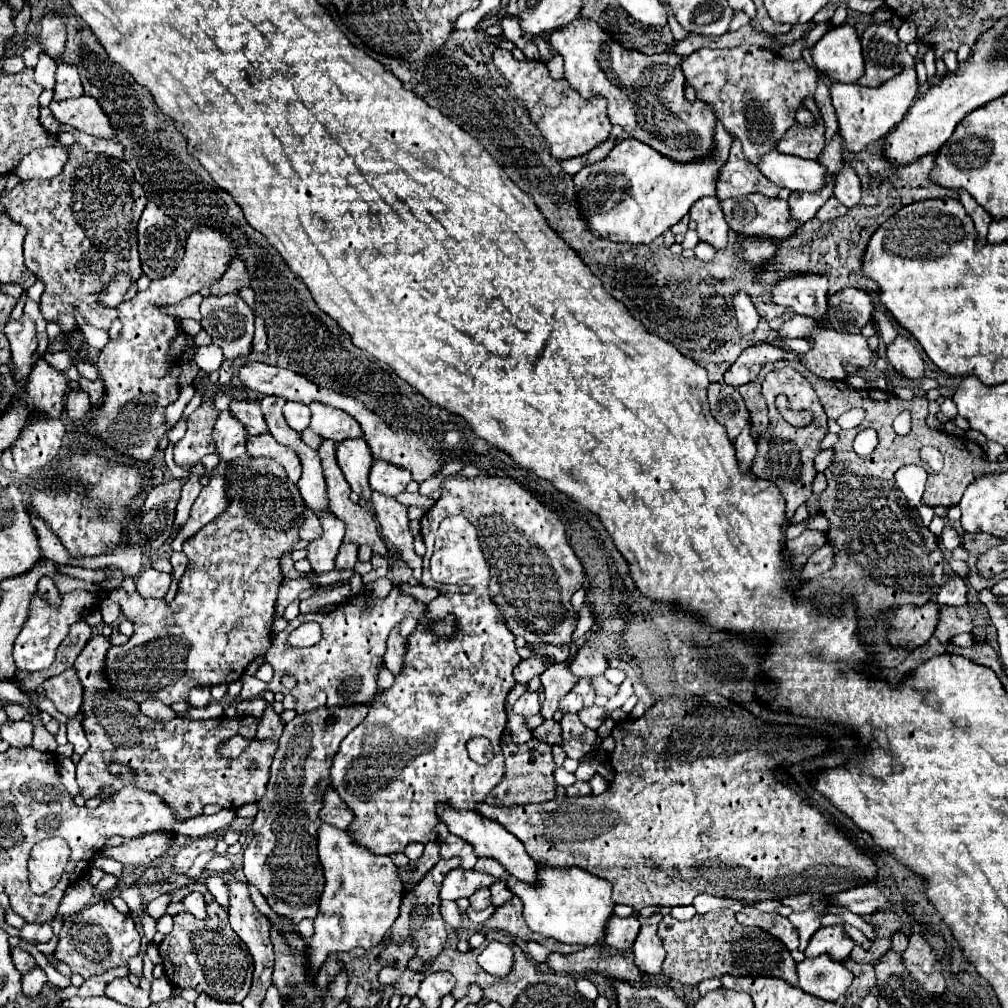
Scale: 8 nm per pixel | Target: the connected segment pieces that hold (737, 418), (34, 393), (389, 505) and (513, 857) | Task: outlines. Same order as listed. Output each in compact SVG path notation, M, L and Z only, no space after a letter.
M714 382L708 388L710 412L726 428L728 438L734 442L736 436L750 424L750 414L734 386L726 386L724 382Z
M40 358L28 378L28 398L24 398L24 406L28 406L28 414L32 410L40 410L40 414L62 416L68 380L64 372L54 370Z
M374 492L372 506L376 512L376 520L384 538L396 548L398 556L412 568L412 576L420 582L422 576L422 558L412 548L412 534L410 534L410 520L408 508L398 504L394 498Z
M440 804L440 806L436 808L436 812L438 812L438 814L436 814L438 820L448 826L448 832L450 832L450 834L456 834L456 836L460 836L460 838L464 838L466 842L470 842L470 844L474 846L474 850L476 850L478 856L496 858L496 860L506 868L508 874L520 878L522 882L528 882L528 884L534 884L534 882L536 882L536 874L538 874L536 862L528 856L524 844L522 844L518 838L514 838L514 834L506 832L498 822L480 816L476 810L456 810L456 808L444 806L444 804Z

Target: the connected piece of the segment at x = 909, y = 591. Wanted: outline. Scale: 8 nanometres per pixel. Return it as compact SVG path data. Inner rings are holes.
M796 360L795 369L814 383L814 392L818 394L824 412L830 418L835 414L844 414L850 408L866 410L866 418L858 428L842 430L838 434L832 464L824 470L828 488L818 498L820 514L826 516L830 522L826 542L834 548L834 566L828 572L802 585L797 596L810 600L816 598L813 603L820 613L836 612L840 610L842 601L850 598L860 618L858 628L864 626L866 618L870 620L870 616L884 608L898 608L904 604L922 606L930 602L936 594L936 572L944 572L944 554L940 550L938 538L922 524L916 508L896 486L894 472L906 464L920 464L918 452L922 446L936 446L944 454L944 468L942 472L928 470L928 482L922 494L922 504L931 507L954 506L960 502L966 486L974 478L994 472L994 462L988 460L980 444L952 434L946 436L940 430L930 430L924 422L928 414L926 396L915 396L911 401L900 400L896 396L890 396L886 402L870 400L862 398L858 390L852 390L848 386L840 388L838 382L813 376ZM908 408L912 411L912 428L908 436L898 436L892 428L892 422L900 412ZM864 428L874 428L878 432L878 446L870 456L858 456L852 450L856 434ZM886 578L908 578L908 588L880 588L882 580Z

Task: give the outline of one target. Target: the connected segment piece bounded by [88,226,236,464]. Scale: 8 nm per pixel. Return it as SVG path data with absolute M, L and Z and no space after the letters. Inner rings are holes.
M198 226L188 234L184 258L174 274L152 280L146 290L116 308L122 329L116 340L106 344L96 362L106 386L106 396L102 398L98 412L90 418L90 436L140 464L148 462L156 454L162 436L170 430L166 426L164 410L168 404L178 400L178 378L182 372L180 360L170 356L170 346L180 332L180 322L176 316L164 314L160 308L172 306L190 294L208 288L212 282L218 282L234 256L236 246L228 234L212 226Z

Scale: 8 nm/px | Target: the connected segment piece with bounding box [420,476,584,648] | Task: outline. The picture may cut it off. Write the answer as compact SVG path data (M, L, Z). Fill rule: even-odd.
M448 476L440 484L442 494L436 503L424 514L420 526L422 540L426 544L426 554L424 554L424 574L430 574L430 556L432 556L432 546L434 546L434 536L440 526L440 522L448 516L462 514L468 518L480 538L482 552L486 556L486 562L492 572L490 580L490 598L492 602L500 608L500 612L506 618L506 624L514 636L522 636L530 646L540 646L540 644L570 644L572 642L572 632L576 630L576 612L570 604L570 598L576 590L582 588L584 584L584 568L574 554L572 546L568 544L566 538L566 528L560 522L560 518L548 510L538 498L534 498L526 488L522 488L518 482L512 478L496 478L496 476L478 476L478 478L464 478L464 476Z

